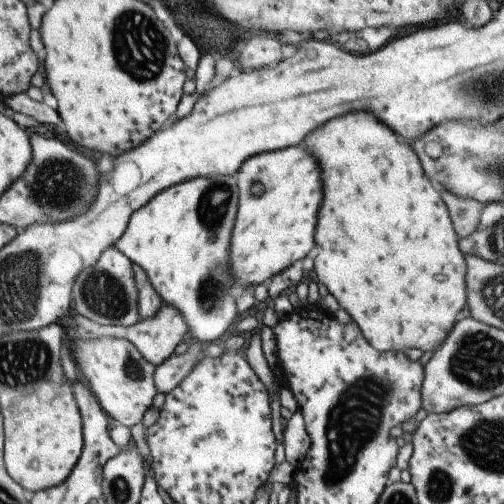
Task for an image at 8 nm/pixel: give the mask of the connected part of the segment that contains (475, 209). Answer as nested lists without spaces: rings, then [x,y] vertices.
[[[445,190],[441,192],[441,200],[445,208],[449,210],[448,215],[451,216],[451,224],[453,224],[453,230],[458,239],[469,236],[477,228],[483,204],[478,200],[468,197],[461,198]]]

